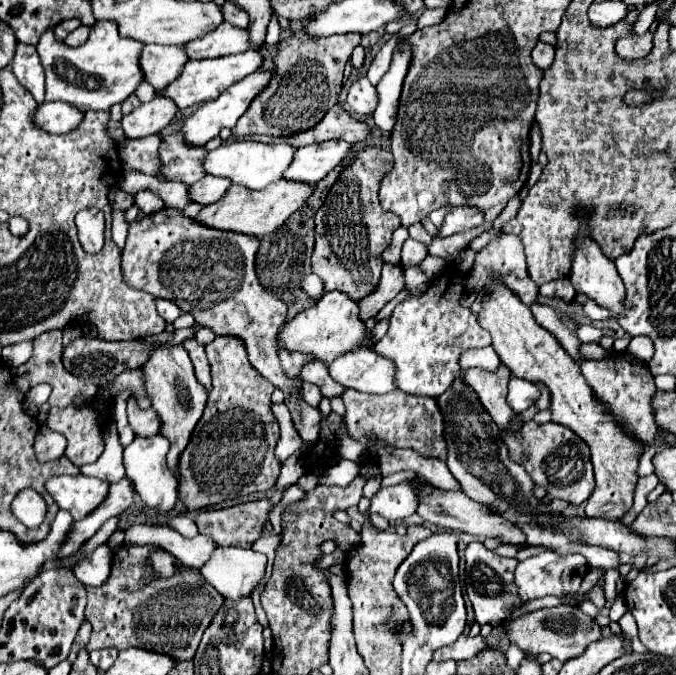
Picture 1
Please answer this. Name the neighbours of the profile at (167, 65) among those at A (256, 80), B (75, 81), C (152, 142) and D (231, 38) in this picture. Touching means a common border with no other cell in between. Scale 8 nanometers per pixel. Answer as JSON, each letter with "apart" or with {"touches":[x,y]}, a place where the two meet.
{"A":"apart","B":{"touches":[138,62]},"C":"apart","D":{"touches":[185,52]}}

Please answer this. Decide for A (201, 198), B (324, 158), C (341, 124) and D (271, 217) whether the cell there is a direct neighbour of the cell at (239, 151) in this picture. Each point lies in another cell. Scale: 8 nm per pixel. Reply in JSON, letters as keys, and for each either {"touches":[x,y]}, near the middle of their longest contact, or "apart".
{"A":{"touches":[220,178]},"B":{"touches":[288,164]},"C":{"touches":[283,142]},"D":{"touches":[255,189]}}

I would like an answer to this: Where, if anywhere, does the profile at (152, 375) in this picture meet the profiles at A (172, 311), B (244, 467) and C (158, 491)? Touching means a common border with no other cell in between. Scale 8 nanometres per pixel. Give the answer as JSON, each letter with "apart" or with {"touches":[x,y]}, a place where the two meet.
{"A":"apart","B":{"touches":[190,434]},"C":{"touches":[167,453]}}

